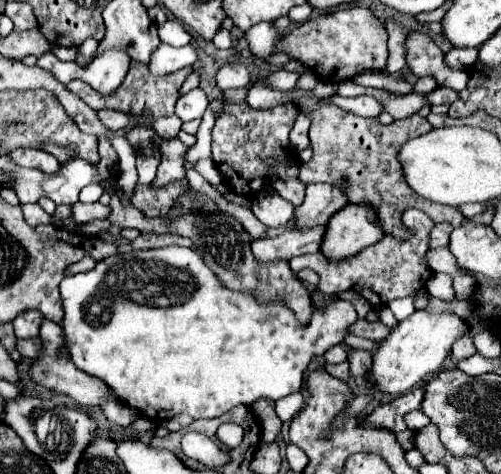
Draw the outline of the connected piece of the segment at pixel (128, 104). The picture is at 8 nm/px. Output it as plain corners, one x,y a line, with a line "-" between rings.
132,61
130,71
124,79
124,83
112,93
112,95
100,95
98,91
86,82
77,79
69,82
68,89
78,95
88,106
94,110
103,108
114,109
114,111
122,111
122,113
132,113
132,115
150,115
150,117
166,117
166,115
174,115
174,105
180,97
180,87
186,81
186,77
192,73
192,67
184,67
182,71
170,73
166,77
152,77
148,67
144,63

